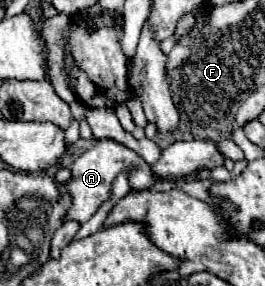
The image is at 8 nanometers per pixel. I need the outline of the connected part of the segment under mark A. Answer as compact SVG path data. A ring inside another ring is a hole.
M99 140L95 144L95 148L87 150L83 156L79 156L71 166L71 178L67 182L59 184L59 194L71 196L71 206L65 212L63 220L77 220L79 224L87 222L97 212L97 208L109 200L111 190L113 190L113 180L127 168L131 168L127 176L129 176L129 188L133 192L149 190L157 180L161 180L159 176L155 176L151 172L151 166L145 164L145 160L137 152L117 144L113 140ZM131 166L137 166L137 168L131 168Z

